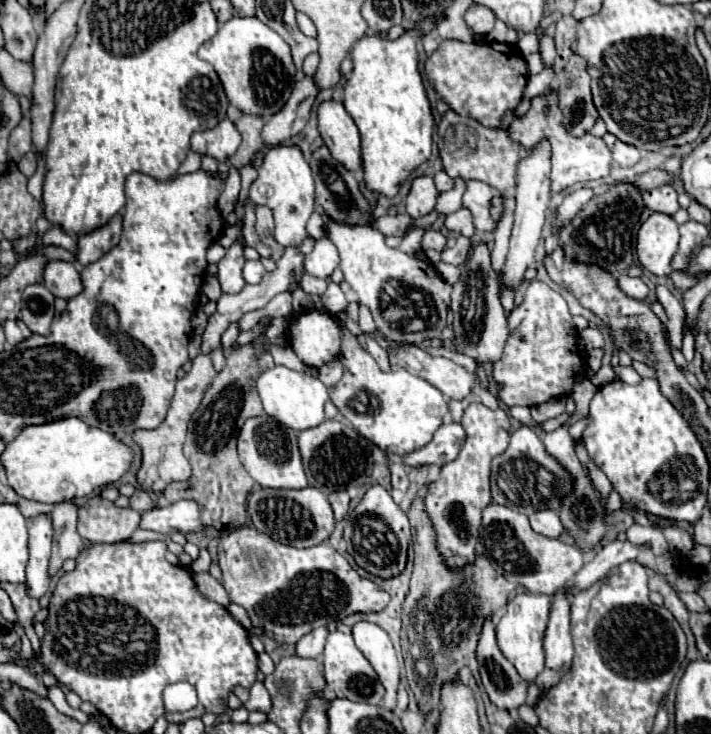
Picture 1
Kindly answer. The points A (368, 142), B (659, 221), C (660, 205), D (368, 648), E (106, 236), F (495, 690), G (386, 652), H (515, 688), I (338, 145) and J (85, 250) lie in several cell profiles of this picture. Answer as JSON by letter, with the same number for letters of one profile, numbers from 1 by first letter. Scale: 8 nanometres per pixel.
{"A":1,"B":2,"C":3,"D":4,"E":5,"F":6,"G":4,"H":6,"I":7,"J":5}

